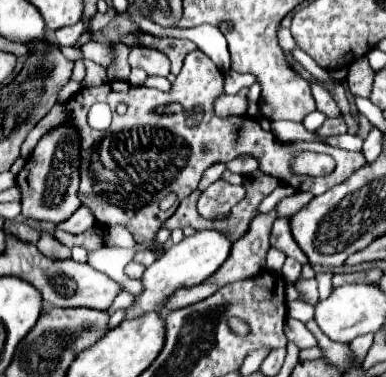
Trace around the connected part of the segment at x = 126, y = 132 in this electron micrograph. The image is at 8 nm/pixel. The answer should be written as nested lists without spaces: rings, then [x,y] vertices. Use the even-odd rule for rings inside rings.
[[[199,49],[191,51],[185,57],[183,69],[173,83],[173,91],[163,93],[153,87],[135,87],[125,81],[109,81],[99,87],[83,87],[75,93],[67,103],[55,103],[53,111],[33,127],[27,135],[25,143],[21,145],[21,157],[27,159],[39,139],[49,131],[71,125],[79,129],[79,151],[81,151],[81,185],[79,185],[79,199],[89,211],[93,211],[95,223],[103,229],[113,225],[123,225],[135,239],[135,243],[149,247],[155,255],[163,255],[163,247],[155,245],[155,237],[161,225],[175,213],[179,203],[197,189],[197,183],[203,171],[213,163],[227,163],[237,155],[249,153],[259,159],[259,169],[287,181],[299,191],[309,191],[313,195],[321,195],[331,187],[343,183],[353,171],[361,169],[367,163],[365,155],[343,151],[339,147],[329,147],[325,143],[281,143],[271,133],[265,133],[257,119],[243,115],[243,117],[215,117],[213,101],[217,95],[223,93],[223,73],[219,67]],[[103,101],[111,109],[117,107],[119,101],[127,103],[129,109],[125,115],[117,115],[113,111],[113,123],[107,131],[95,131],[87,125],[87,111],[93,103]],[[313,151],[313,153],[327,153],[335,159],[335,169],[325,177],[311,177],[311,175],[297,175],[291,169],[291,161],[297,153]],[[95,187],[113,187],[113,191],[97,191]],[[177,193],[177,203],[171,209],[161,211],[159,201],[169,195]]]

